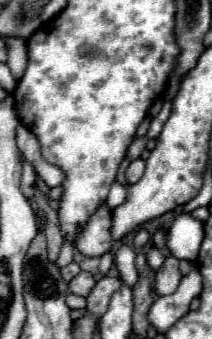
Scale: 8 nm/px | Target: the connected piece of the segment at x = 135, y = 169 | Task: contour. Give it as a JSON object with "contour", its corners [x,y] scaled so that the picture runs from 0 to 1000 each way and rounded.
{"contour":[[[637,469],[618,475],[618,487],[599,493],[599,540],[646,540],[665,522],[675,522],[675,504],[684,504],[684,475],[675,469]]]}

